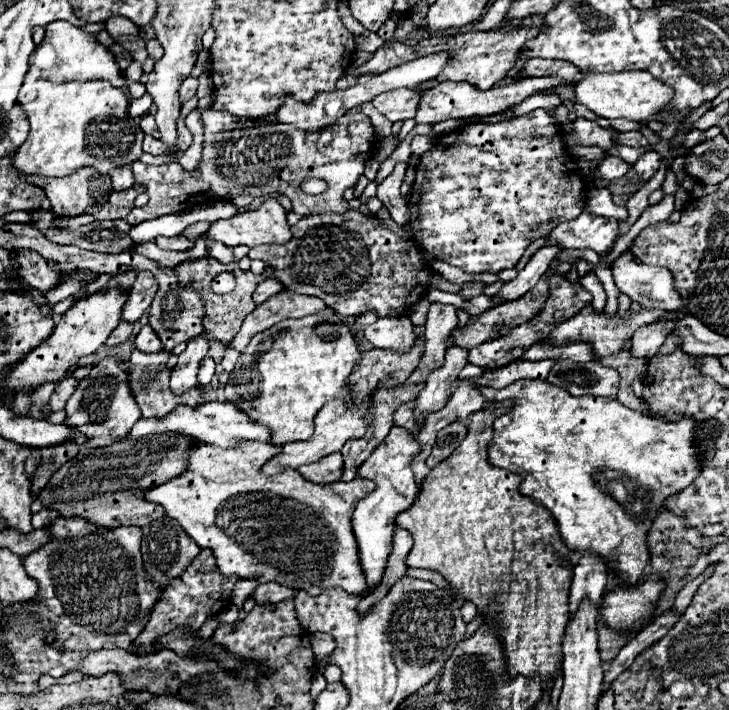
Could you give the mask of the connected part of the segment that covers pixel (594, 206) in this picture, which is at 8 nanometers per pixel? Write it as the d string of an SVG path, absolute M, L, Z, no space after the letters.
M606 188L592 190L588 200L588 212L594 212L596 216L610 216L616 220L624 220L628 216L628 210L624 206L616 206L612 202L612 194Z

